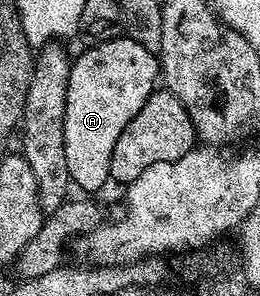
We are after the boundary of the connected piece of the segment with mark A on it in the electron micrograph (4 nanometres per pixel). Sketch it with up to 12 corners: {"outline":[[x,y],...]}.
{"outline":[[129,37],[70,65],[71,184],[111,182],[112,149],[156,90],[160,59]]}

